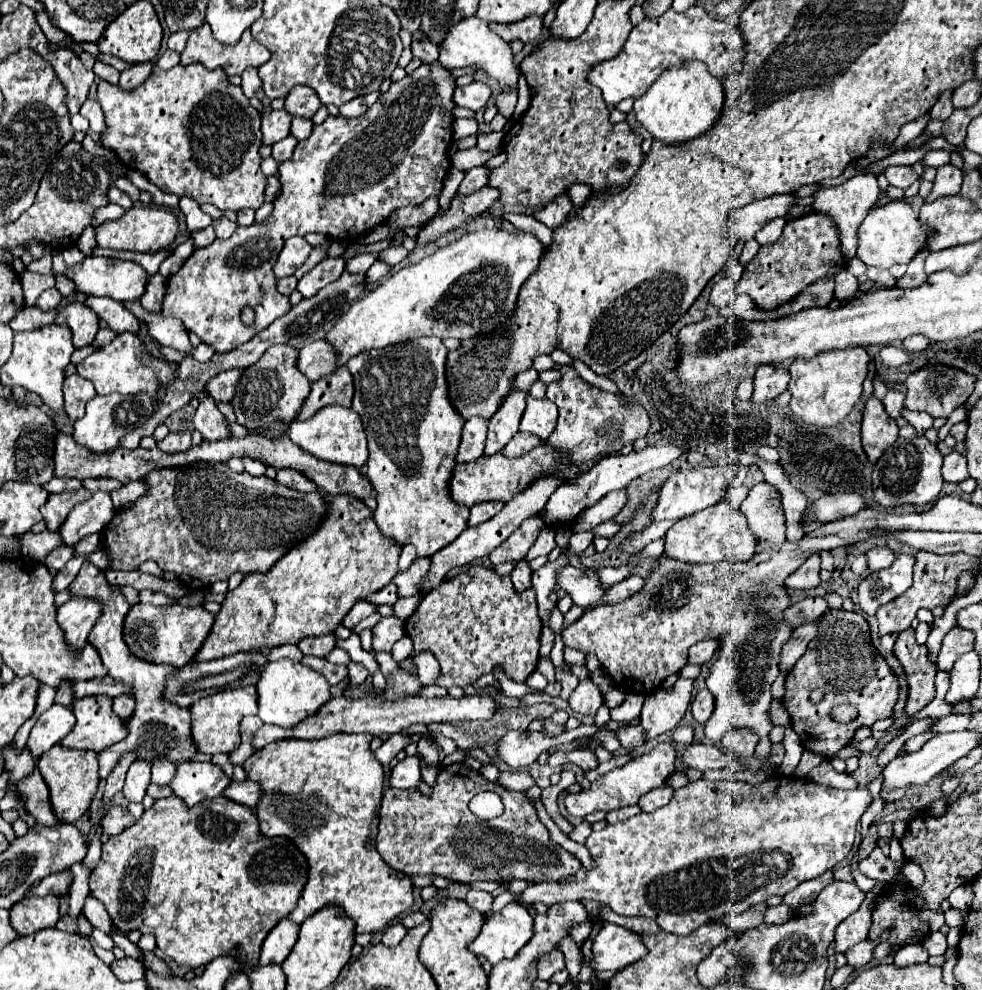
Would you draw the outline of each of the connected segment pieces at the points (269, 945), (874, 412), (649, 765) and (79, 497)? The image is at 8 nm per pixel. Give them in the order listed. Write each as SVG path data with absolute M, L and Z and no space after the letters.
M281 919L265 937L263 947L261 947L261 959L259 965L269 965L269 963L283 963L285 957L291 953L293 945L297 943L299 937L299 925Z
M871 397L865 405L861 437L863 437L863 449L867 453L867 459L873 465L883 455L883 451L899 437L897 423L885 413L883 403L875 397Z
M661 743L661 745L653 747L649 753L643 753L641 757L629 761L625 767L613 769L613 771L597 777L591 783L589 789L585 789L585 791L581 791L577 795L567 795L565 797L565 807L567 807L569 815L583 817L583 815L593 813L597 809L613 811L617 807L635 805L641 795L645 795L653 787L661 787L665 783L665 779L675 771L675 757L677 757L677 753L675 753L673 745L671 743Z
M81 487L81 489L77 489L77 491L61 491L61 493L49 495L47 503L41 507L41 515L43 515L45 523L47 523L47 529L49 529L49 531L59 531L61 523L63 523L65 517L69 515L69 511L71 511L77 503L89 499L91 495L93 495L93 493L91 493L89 489L85 489L85 487Z

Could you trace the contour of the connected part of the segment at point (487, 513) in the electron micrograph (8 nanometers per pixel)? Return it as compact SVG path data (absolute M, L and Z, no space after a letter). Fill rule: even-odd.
M487 501L487 503L477 503L471 507L471 517L469 517L469 527L475 527L491 517L495 517L503 509L501 501Z

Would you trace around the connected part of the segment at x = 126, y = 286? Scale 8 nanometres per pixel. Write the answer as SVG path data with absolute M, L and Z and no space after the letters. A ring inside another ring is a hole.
M55 251L53 255L53 275L65 275L75 283L75 291L79 293L89 293L97 297L111 297L115 301L133 301L139 299L145 291L145 281L147 273L141 265L133 261L121 261L121 259L109 259L109 257L85 257L81 263L75 267L67 267L61 253Z

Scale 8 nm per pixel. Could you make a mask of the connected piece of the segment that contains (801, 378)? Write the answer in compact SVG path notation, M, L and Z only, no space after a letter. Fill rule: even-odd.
M847 347L845 351L825 351L813 359L797 359L789 365L791 383L791 411L809 425L831 427L853 409L863 393L863 379L867 377L869 355L863 347Z

